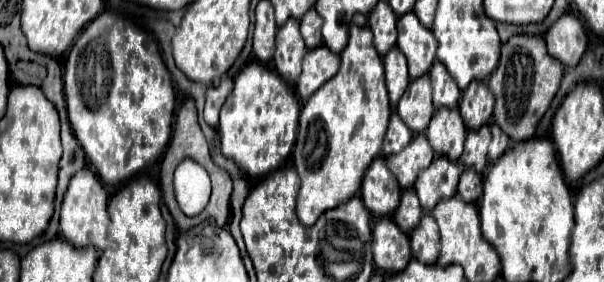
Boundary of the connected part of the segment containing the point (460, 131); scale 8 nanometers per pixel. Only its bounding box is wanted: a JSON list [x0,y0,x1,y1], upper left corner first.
[425,110,467,160]

